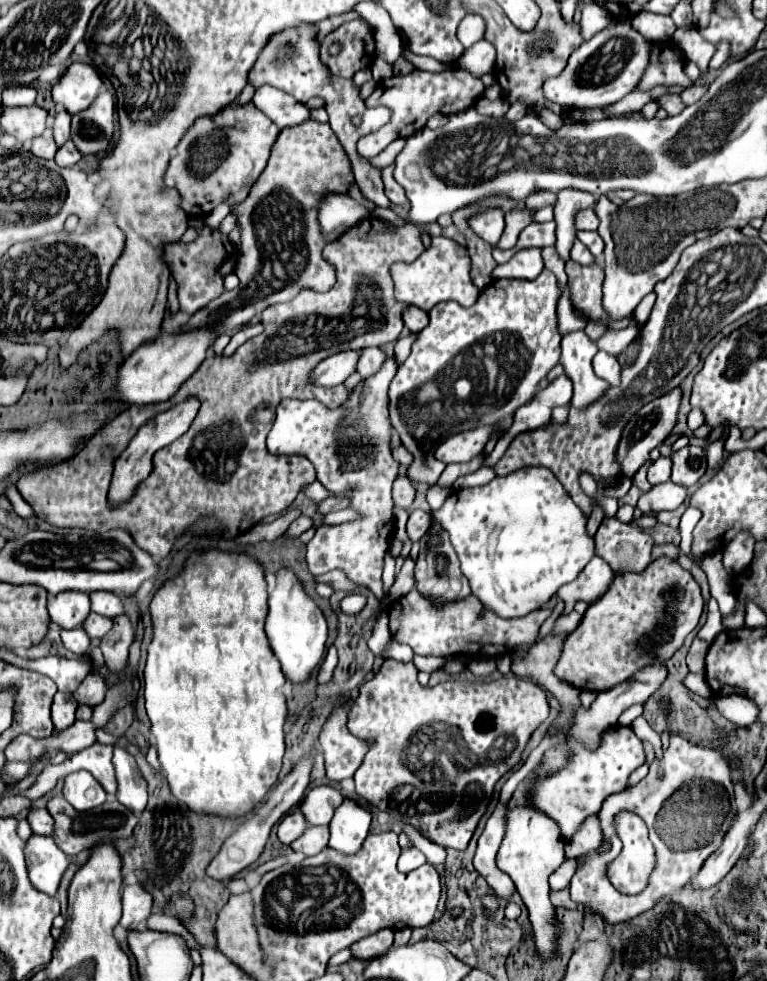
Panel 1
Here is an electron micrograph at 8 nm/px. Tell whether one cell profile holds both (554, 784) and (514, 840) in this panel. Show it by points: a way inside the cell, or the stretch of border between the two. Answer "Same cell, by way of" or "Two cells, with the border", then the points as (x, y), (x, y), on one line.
Two cells, with the border (527, 803), (533, 804), (537, 809), (549, 815), (551, 819), (554, 819), (560, 827), (560, 838), (564, 840)

